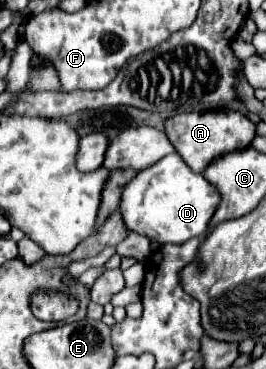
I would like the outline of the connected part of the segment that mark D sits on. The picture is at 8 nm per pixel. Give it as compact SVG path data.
M171 153L153 167L147 167L147 171L139 171L133 181L127 183L119 211L129 229L149 235L151 241L185 243L191 237L207 233L219 201L219 191L203 175L193 173L177 153Z

